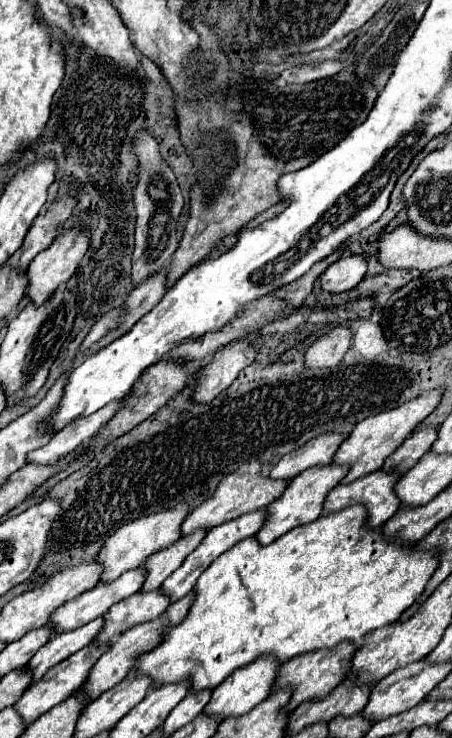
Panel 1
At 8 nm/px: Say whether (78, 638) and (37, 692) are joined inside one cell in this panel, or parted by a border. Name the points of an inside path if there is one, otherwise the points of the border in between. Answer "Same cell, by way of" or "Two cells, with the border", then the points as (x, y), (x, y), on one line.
Two cells, with the border (33, 682), (37, 683), (52, 667), (55, 667), (58, 663), (68, 659), (70, 655), (74, 655), (80, 649), (95, 642)

